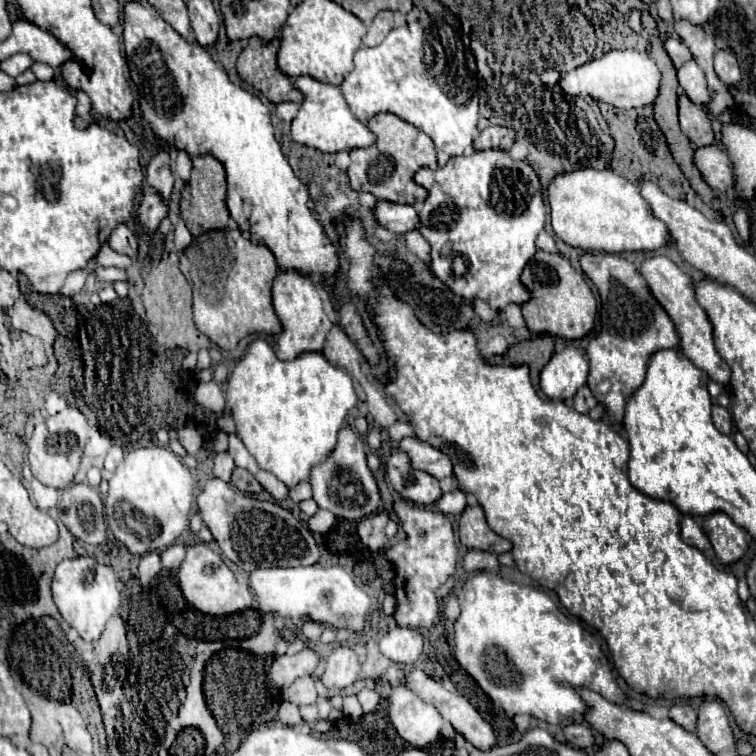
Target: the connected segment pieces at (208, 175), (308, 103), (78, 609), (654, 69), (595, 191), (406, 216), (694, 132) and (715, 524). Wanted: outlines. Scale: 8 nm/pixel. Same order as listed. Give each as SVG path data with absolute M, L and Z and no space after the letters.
M194 156L192 162L192 178L182 192L180 216L184 218L192 236L202 236L208 230L222 230L228 226L230 212L226 208L226 174L224 166L214 156Z
M310 76L296 78L294 88L298 88L304 94L304 102L298 110L298 116L292 120L290 128L290 136L294 142L316 148L320 152L350 152L354 148L368 148L376 142L376 136L368 130L368 126L354 118L346 100L342 98L340 88L322 84Z
M70 546L70 548L72 548L70 558L74 559L64 559L58 564L58 568L54 568L56 574L54 574L54 580L50 582L50 596L54 596L52 602L62 614L62 622L64 618L72 628L78 630L78 634L86 642L92 642L92 640L98 640L100 634L101 636L104 634L104 626L108 624L106 622L116 614L120 606L120 590L118 590L118 582L112 568L103 566L108 565L108 552L92 551L92 556L75 556L73 547Z
M614 50L600 58L590 60L588 64L584 64L568 74L562 74L560 86L570 96L588 94L594 100L602 100L602 102L612 104L622 110L642 108L642 106L652 106L656 102L656 96L660 94L660 70L646 52L638 52L638 50L616 52Z
M578 168L556 174L546 194L556 236L586 252L650 252L672 240L666 224L650 214L640 188L612 168Z
M380 200L374 206L374 216L380 226L388 228L394 234L406 234L418 226L418 214L408 204L394 204Z
M680 94L678 106L680 106L680 112L678 112L680 128L690 138L690 142L696 148L712 146L714 144L714 130L712 130L712 122L710 122L706 108L692 104L692 100L688 100L688 96L684 96L684 94Z
M712 512L702 518L702 528L712 542L712 548L722 564L732 564L742 558L748 548L746 532L732 522L724 512Z

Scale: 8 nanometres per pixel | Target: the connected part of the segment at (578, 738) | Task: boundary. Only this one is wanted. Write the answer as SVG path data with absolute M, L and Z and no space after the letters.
M570 724L564 728L564 736L568 740L568 744L576 746L576 748L590 748L594 746L594 736L588 724Z

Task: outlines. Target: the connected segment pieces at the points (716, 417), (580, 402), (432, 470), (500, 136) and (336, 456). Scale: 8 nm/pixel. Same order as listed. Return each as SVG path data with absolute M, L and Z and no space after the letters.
M714 404L712 406L712 422L726 436L732 434L732 416L730 416L730 410L728 408L722 408L722 406Z
M582 386L582 388L576 392L576 410L578 410L578 412L588 414L596 404L598 404L598 402L596 402L596 398L594 398L594 394L590 392L588 386Z
M404 438L398 448L406 450L410 456L410 462L414 468L424 470L428 474L432 474L434 478L442 480L446 476L452 476L452 462L450 458L440 452L438 448L432 448L432 444L422 442L418 438Z
M490 126L486 128L474 142L474 150L488 150L488 148L500 148L504 152L510 150L514 144L514 132L510 128L500 128L500 126Z
M342 428L338 434L338 444L332 452L332 456L322 462L320 466L312 468L310 484L314 490L314 500L320 508L330 510L338 518L360 522L362 518L368 518L382 510L382 498L378 484L366 464L366 450L360 436L350 428Z

